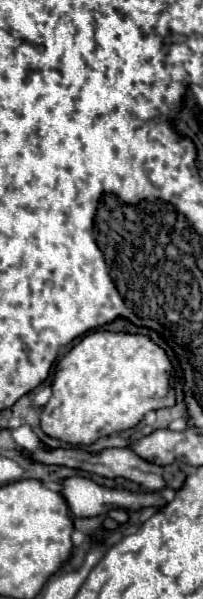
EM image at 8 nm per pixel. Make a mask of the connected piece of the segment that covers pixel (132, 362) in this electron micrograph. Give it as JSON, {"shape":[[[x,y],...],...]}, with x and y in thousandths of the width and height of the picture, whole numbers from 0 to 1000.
{"shape":[[[468,551],[409,561],[281,608],[261,631],[261,664],[212,678],[202,715],[232,728],[340,741],[458,741],[557,721],[675,711],[734,684],[842,678],[833,594],[714,558]]]}

